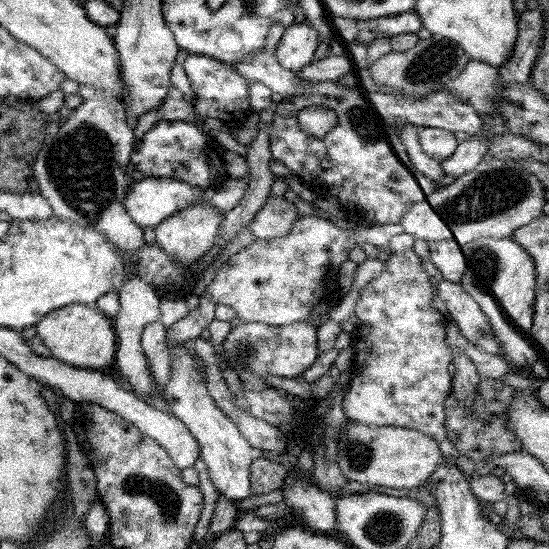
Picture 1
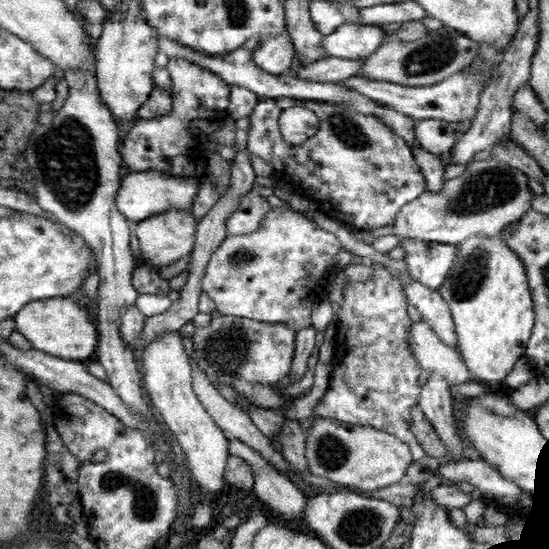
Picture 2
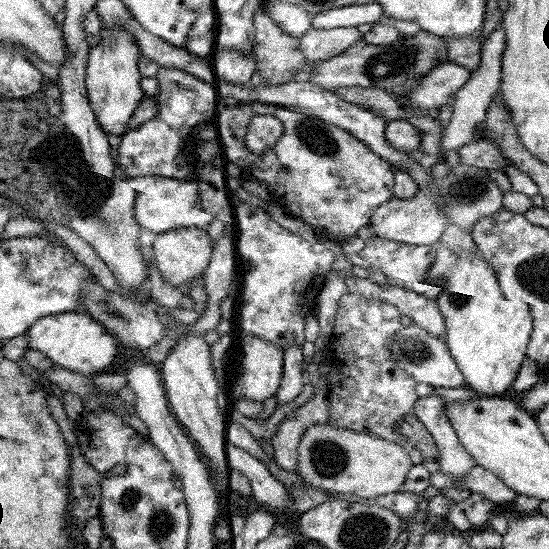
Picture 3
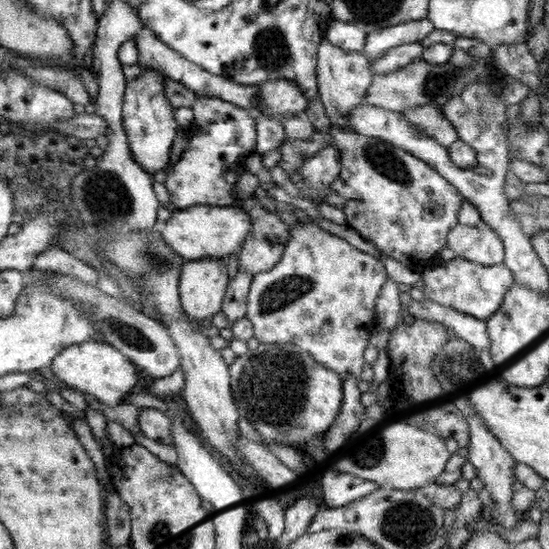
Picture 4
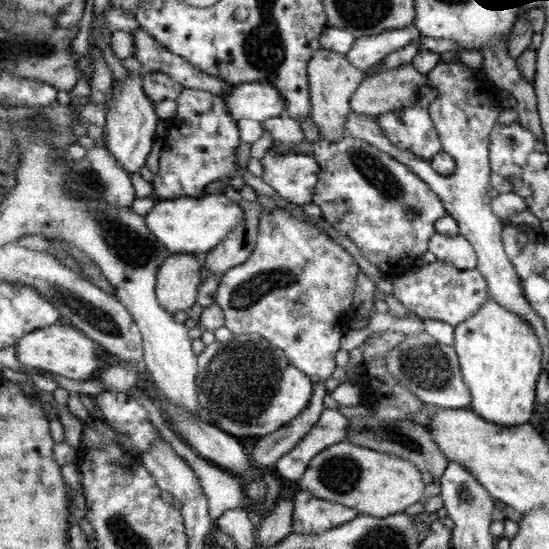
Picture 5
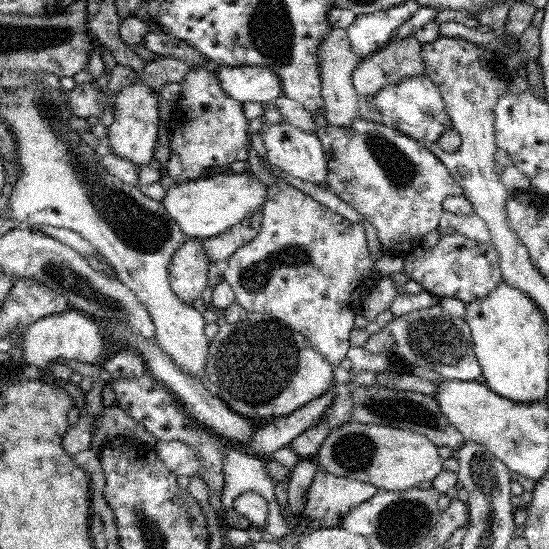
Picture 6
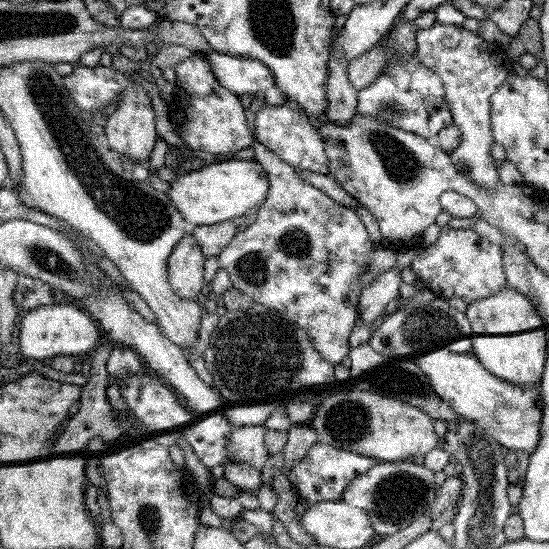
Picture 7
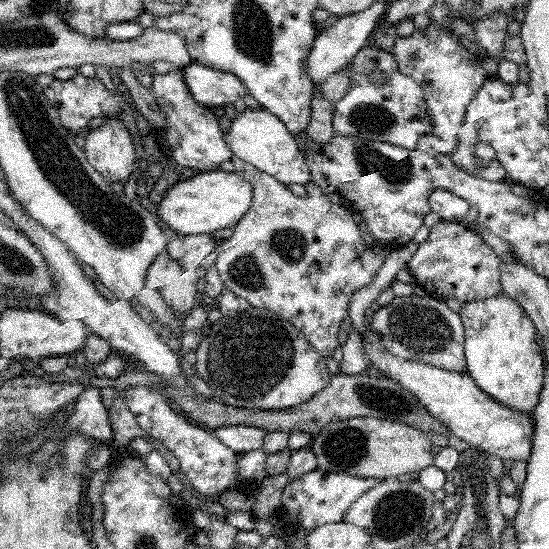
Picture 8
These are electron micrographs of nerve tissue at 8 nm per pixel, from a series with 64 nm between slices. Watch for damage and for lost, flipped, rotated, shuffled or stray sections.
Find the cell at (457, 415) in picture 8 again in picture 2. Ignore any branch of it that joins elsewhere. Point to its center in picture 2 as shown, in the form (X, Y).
(509, 441)

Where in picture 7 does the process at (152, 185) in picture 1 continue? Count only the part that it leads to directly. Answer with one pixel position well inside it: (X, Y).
(214, 194)

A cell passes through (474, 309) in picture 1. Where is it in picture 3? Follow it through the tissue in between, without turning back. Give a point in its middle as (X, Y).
(424, 312)

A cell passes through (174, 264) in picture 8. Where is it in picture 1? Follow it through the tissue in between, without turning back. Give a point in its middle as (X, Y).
(188, 236)

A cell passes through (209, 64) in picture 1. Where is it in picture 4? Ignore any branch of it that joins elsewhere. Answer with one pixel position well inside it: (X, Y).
(222, 136)

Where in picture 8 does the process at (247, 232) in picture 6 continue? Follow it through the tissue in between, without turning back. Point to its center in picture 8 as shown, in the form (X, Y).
(191, 252)

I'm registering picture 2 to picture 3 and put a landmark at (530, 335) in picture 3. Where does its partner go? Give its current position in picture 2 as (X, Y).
(530, 329)

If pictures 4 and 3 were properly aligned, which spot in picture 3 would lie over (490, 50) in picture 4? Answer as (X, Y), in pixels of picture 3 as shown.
(436, 34)

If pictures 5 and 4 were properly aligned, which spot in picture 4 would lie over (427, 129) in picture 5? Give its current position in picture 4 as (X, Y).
(442, 121)

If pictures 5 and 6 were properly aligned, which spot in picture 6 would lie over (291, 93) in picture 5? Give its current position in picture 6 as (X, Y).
(297, 73)

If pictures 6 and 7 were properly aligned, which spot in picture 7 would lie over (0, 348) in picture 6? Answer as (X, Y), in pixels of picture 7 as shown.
(0, 340)

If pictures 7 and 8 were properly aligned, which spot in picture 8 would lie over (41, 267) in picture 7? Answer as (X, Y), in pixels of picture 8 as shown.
(20, 275)

